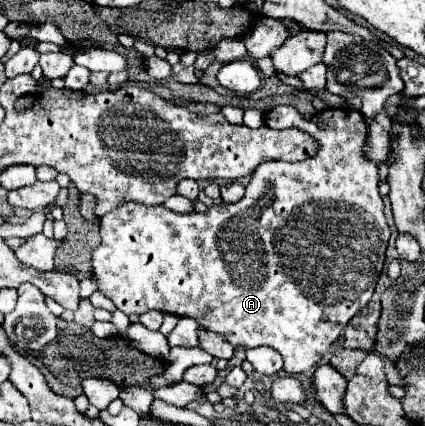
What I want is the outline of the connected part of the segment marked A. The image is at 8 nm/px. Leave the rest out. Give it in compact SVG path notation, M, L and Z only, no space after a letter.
M276 105L266 113L266 125L278 130L291 127L304 129L312 137L318 139L320 151L316 153L316 157L300 161L300 163L282 163L282 161L260 163L258 169L252 173L252 179L246 187L246 195L238 203L232 203L232 205L222 203L222 205L210 207L208 213L194 211L188 215L180 215L180 213L168 211L162 205L156 205L156 207L138 205L138 203L120 205L114 211L110 211L108 215L104 215L100 221L102 243L92 253L92 265L94 265L94 275L98 279L98 285L100 285L100 293L104 293L108 299L112 299L114 305L120 311L124 311L126 315L132 315L132 313L142 315L148 309L158 309L162 313L172 313L178 317L184 317L184 315L194 317L200 327L206 327L214 333L220 333L234 347L238 347L238 345L244 345L244 347L270 345L270 347L274 347L284 357L284 371L296 375L296 373L304 373L310 367L318 365L322 361L322 355L340 337L344 327L348 325L348 321L360 309L364 309L368 305L368 301L372 299L376 281L378 281L382 265L384 265L384 251L386 251L386 245L390 239L390 229L388 229L388 223L384 217L382 197L378 195L378 167L374 163L368 163L362 155L362 147L364 147L366 135L368 135L368 125L366 125L360 111L350 109L350 107L346 111L344 109L326 109L318 117L304 119L300 115L300 111L294 107Z

